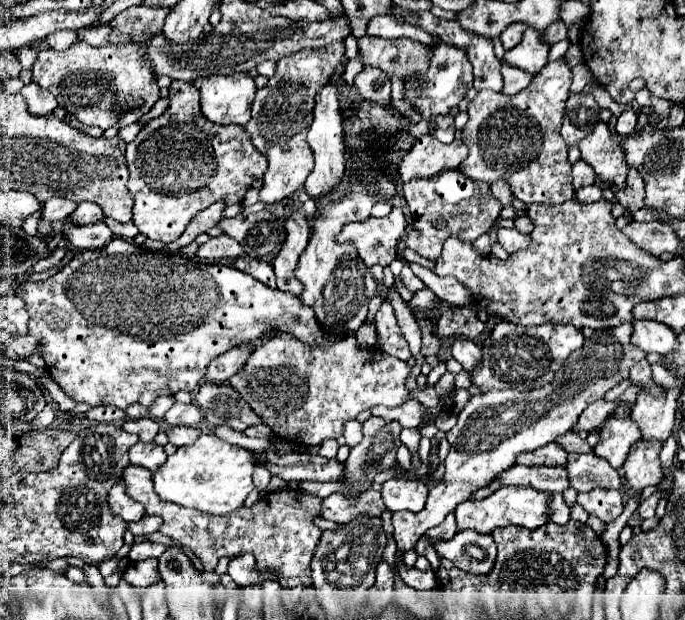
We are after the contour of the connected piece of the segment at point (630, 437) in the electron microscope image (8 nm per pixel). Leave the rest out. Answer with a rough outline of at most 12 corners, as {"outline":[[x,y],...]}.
{"outline":[[609,417],[595,455],[615,469],[641,437],[631,417]]}

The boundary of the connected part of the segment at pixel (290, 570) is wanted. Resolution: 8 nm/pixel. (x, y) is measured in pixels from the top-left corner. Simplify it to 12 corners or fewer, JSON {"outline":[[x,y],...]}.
{"outline":[[129,465],[127,495],[213,571],[253,553],[259,571],[311,575],[321,499],[267,493],[211,515],[159,499]]}

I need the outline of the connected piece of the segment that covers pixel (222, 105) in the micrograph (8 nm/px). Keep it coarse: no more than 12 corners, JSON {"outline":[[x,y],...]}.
{"outline":[[247,71],[193,81],[201,111],[217,125],[251,119]]}

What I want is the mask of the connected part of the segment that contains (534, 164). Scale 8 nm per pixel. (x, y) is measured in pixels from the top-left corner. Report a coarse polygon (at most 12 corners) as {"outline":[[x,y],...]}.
{"outline":[[547,63],[511,101],[479,91],[463,141],[475,181],[525,205],[573,199],[559,133],[571,67]]}

